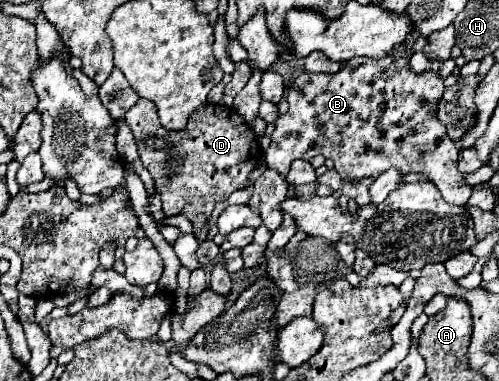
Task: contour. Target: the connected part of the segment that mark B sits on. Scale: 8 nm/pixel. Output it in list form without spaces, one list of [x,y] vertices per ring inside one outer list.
[[[408,36],[408,40],[404,40],[396,52],[390,52],[382,60],[352,58],[344,62],[344,68],[340,68],[336,74],[300,74],[286,90],[290,108],[276,120],[272,142],[266,150],[268,168],[280,172],[280,176],[286,176],[292,160],[310,160],[316,154],[324,154],[324,158],[334,162],[334,170],[344,176],[344,180],[376,180],[388,168],[396,168],[400,172],[416,172],[434,182],[448,204],[464,206],[472,194],[472,188],[462,184],[464,174],[456,170],[458,148],[448,138],[444,124],[436,116],[438,100],[446,86],[436,72],[426,70],[416,74],[410,68],[412,44],[414,36]]]

